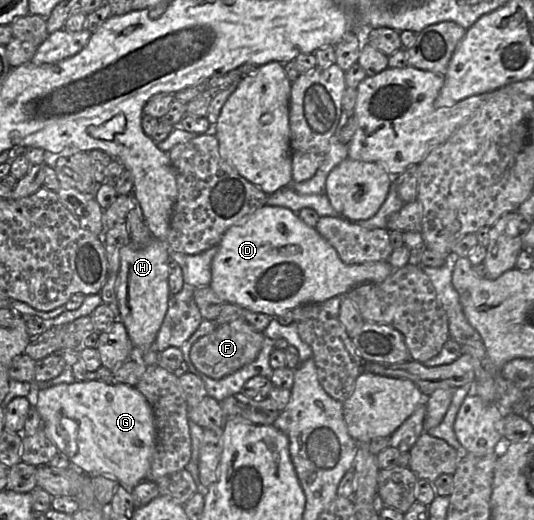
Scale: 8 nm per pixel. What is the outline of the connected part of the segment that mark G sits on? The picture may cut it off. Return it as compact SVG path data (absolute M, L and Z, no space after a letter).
M76 381L40 389L30 398L42 419L42 428L71 465L90 476L104 475L133 489L147 479L155 451L152 407L136 388L124 383Z

